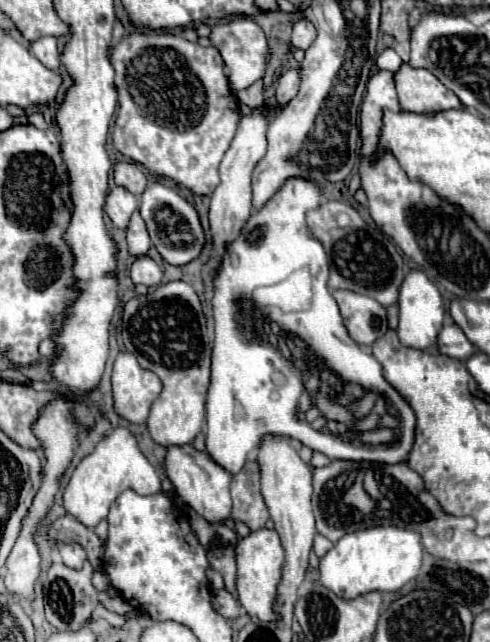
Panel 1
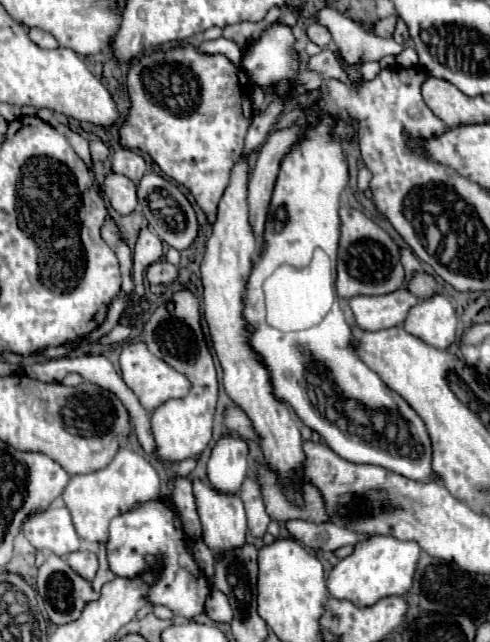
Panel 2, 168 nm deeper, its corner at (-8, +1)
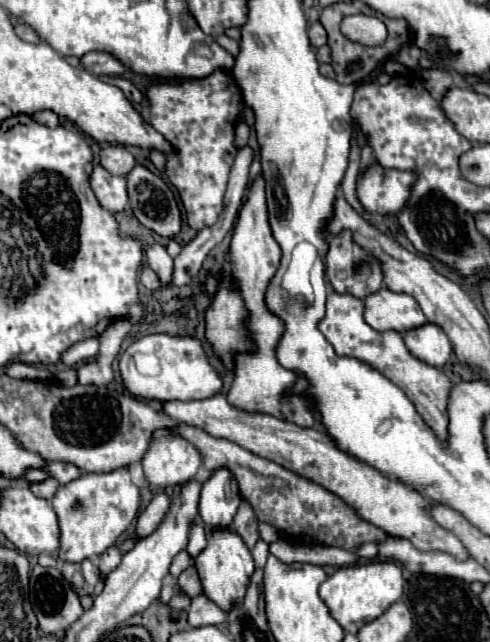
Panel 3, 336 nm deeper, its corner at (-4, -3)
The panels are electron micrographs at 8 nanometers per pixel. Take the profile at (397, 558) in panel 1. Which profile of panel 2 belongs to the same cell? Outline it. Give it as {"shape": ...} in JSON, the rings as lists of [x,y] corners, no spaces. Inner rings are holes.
{"shape":[[[372,535],[356,543],[354,551],[332,567],[326,579],[328,593],[336,599],[348,599],[358,607],[374,605],[378,599],[388,595],[404,595],[412,587],[420,553],[422,549],[416,541],[400,541],[390,535]]]}

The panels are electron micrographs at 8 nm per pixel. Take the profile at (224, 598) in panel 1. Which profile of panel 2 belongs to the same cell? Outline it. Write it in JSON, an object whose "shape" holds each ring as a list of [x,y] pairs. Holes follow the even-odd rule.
{"shape":[[[218,589],[210,591],[210,597],[206,599],[206,609],[204,611],[214,621],[222,621],[222,623],[232,621],[232,607],[228,603],[228,597]]]}

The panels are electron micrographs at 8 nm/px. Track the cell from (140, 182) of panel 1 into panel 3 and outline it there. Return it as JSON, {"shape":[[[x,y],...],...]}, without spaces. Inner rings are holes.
{"shape":[[[108,145],[100,151],[100,165],[114,175],[128,175],[130,169],[136,165],[136,161],[132,153],[126,151],[126,147]]]}

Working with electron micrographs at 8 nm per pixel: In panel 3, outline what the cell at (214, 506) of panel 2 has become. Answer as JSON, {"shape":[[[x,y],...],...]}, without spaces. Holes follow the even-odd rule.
{"shape":[[[218,529],[212,535],[208,535],[206,549],[196,557],[196,569],[200,573],[204,595],[210,601],[214,601],[224,613],[230,613],[234,605],[244,601],[250,577],[254,573],[254,561],[250,549],[232,529]]]}

